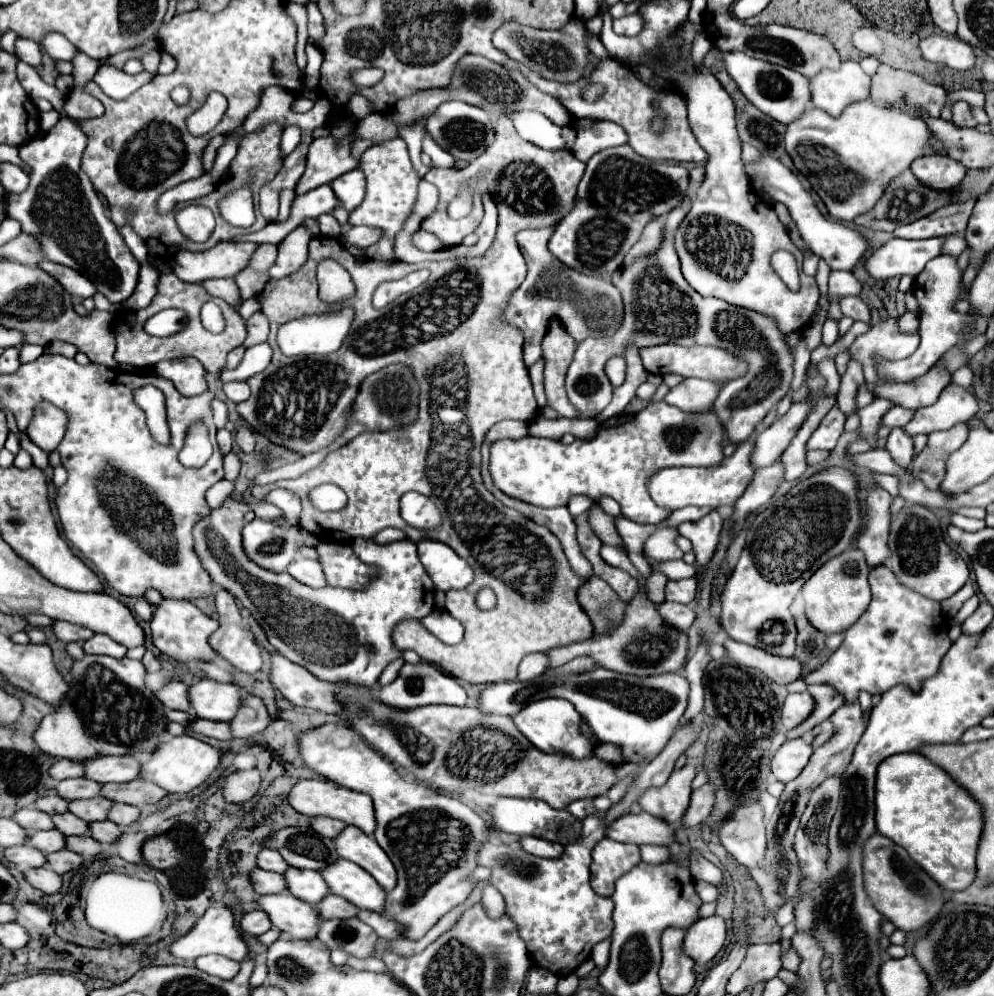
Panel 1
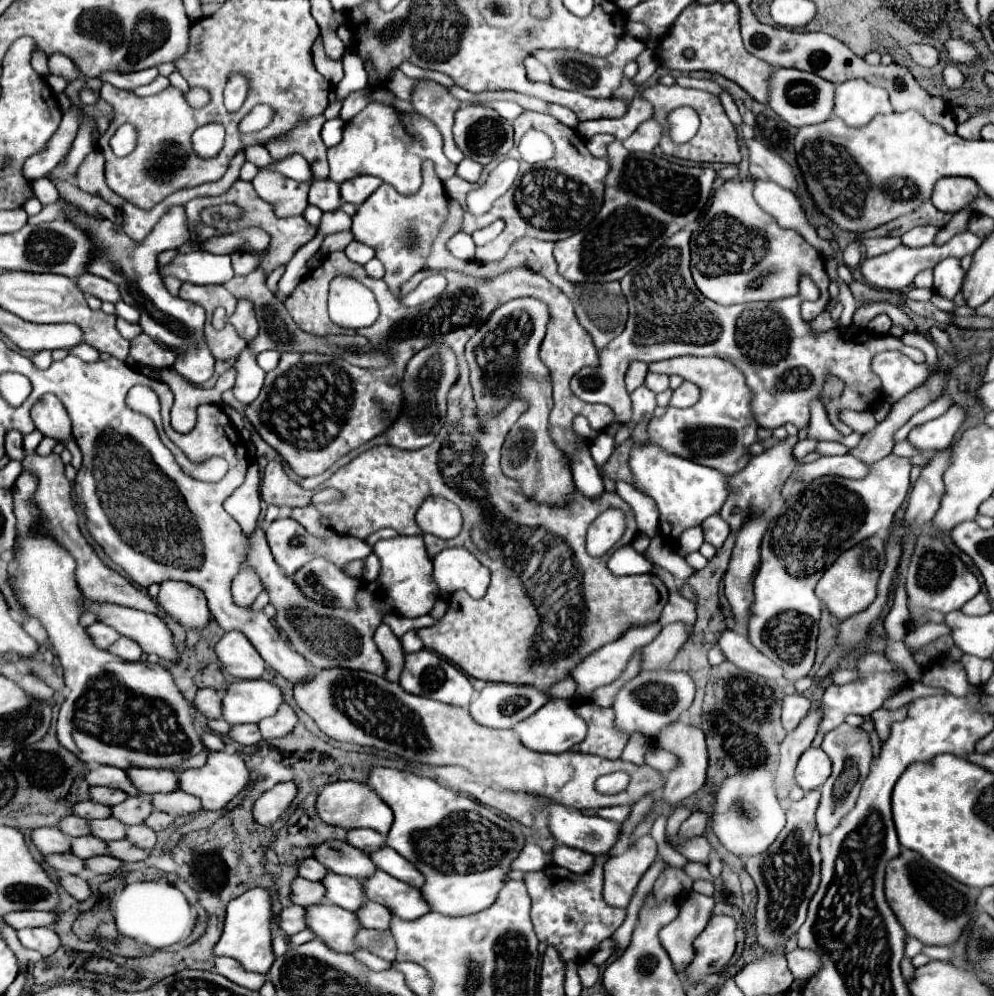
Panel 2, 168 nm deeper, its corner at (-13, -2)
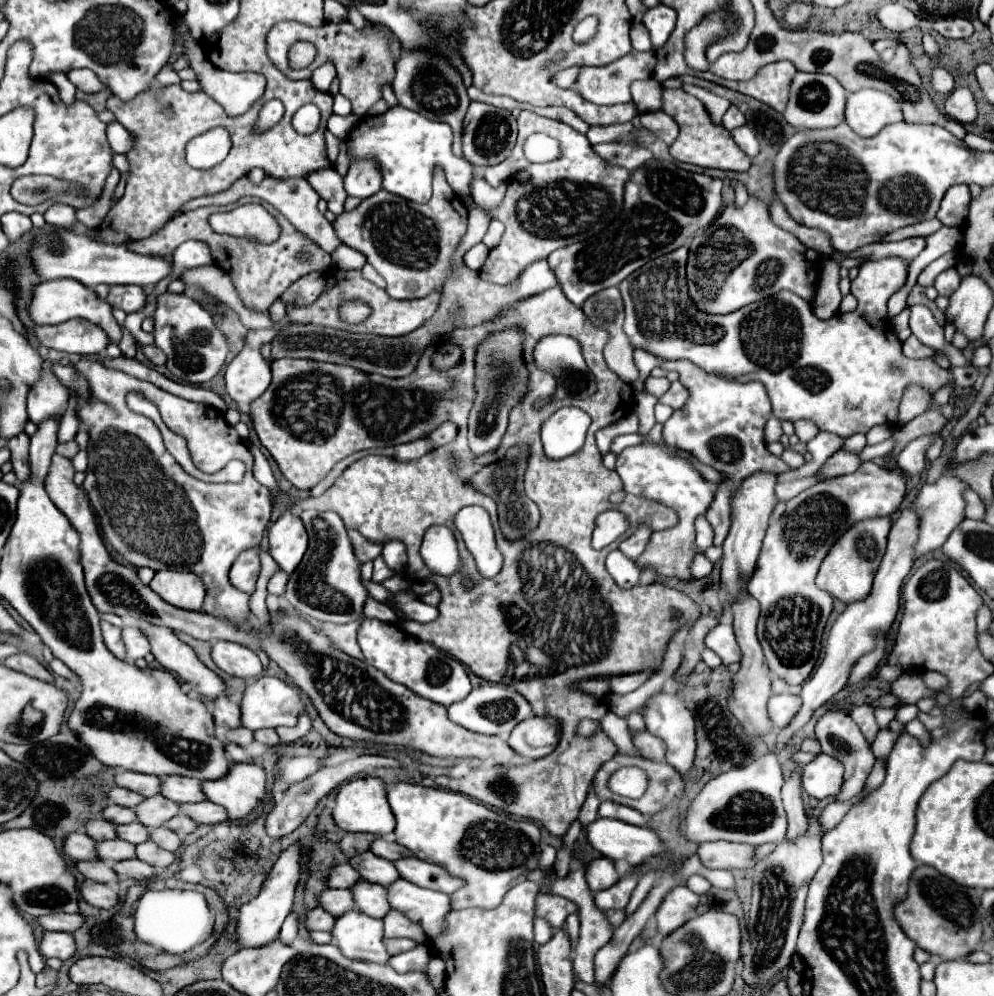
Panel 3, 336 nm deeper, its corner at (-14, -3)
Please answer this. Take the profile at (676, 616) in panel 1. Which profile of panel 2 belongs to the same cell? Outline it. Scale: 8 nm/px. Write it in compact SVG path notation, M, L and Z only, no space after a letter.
M681 621L665 625L657 639L643 647L643 669L663 669L689 639L691 631L693 625Z

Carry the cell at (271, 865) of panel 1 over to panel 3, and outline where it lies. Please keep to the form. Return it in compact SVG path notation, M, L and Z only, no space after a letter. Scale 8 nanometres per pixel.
M340 864L330 870L330 888L350 888L360 882L360 874L350 864Z

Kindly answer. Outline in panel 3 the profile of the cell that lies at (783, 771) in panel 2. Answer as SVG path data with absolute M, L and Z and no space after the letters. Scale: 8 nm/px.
M792 772L790 780L784 782L782 788L782 800L784 800L784 810L788 816L788 832L786 840L798 838L798 834L806 832L806 808L802 802L802 788L800 788L800 772Z

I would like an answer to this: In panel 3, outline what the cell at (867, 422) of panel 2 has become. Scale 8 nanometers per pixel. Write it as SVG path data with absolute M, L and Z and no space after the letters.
M854 434L854 436L844 440L844 446L840 450L850 450L850 452L858 454L864 446L866 446L866 436L864 434Z

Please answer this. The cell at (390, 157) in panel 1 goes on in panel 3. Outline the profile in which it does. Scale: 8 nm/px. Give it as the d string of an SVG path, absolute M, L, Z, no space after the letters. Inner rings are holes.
M442 174L434 176L434 194L428 204L416 204L386 190L366 198L352 212L342 212L332 222L342 244L362 252L368 264L386 280L386 292L396 300L424 298L444 288L454 270L452 254L466 234L468 210ZM418 216L418 220L414 220ZM418 228L418 230L412 230Z

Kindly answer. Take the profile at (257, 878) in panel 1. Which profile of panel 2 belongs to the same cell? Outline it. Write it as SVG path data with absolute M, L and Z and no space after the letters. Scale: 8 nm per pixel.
M293 879L291 885L291 903L307 907L307 905L315 905L321 903L325 897L325 887L321 883L315 881L307 881L307 879Z

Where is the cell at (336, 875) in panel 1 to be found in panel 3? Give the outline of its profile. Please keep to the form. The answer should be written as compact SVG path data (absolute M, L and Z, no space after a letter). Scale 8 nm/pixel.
M404 878L388 886L388 902L394 910L406 914L412 922L424 926L430 938L446 932L446 914L450 914L450 896L436 890L420 888Z

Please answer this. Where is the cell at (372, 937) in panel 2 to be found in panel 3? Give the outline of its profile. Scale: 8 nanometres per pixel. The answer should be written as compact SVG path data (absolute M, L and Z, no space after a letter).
M394 938L390 940L390 946L388 946L388 952L394 956L394 954L402 954L402 952L408 952L416 948L416 942L414 940L408 940L408 938Z

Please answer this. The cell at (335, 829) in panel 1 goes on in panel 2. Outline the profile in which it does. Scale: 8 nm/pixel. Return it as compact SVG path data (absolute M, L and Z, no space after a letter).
M349 829L347 843L363 851L375 851L385 843L385 837L373 829Z

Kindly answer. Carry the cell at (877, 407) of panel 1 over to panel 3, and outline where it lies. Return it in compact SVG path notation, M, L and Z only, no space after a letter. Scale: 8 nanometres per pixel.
M836 452L832 454L816 472L820 480L828 480L828 478L836 478L836 476L844 476L844 474L852 474L854 470L858 470L860 466L860 458L858 454L848 454L848 452Z

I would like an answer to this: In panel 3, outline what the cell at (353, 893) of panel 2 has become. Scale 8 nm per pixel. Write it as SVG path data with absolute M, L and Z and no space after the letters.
M358 882L354 888L350 888L356 900L356 908L372 918L384 918L392 906L386 902L386 888L372 882Z

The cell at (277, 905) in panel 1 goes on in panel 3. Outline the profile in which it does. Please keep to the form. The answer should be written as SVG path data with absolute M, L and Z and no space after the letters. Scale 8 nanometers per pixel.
M358 910L340 916L332 928L332 944L336 944L346 958L386 964L390 954L384 946L382 920L370 918Z

